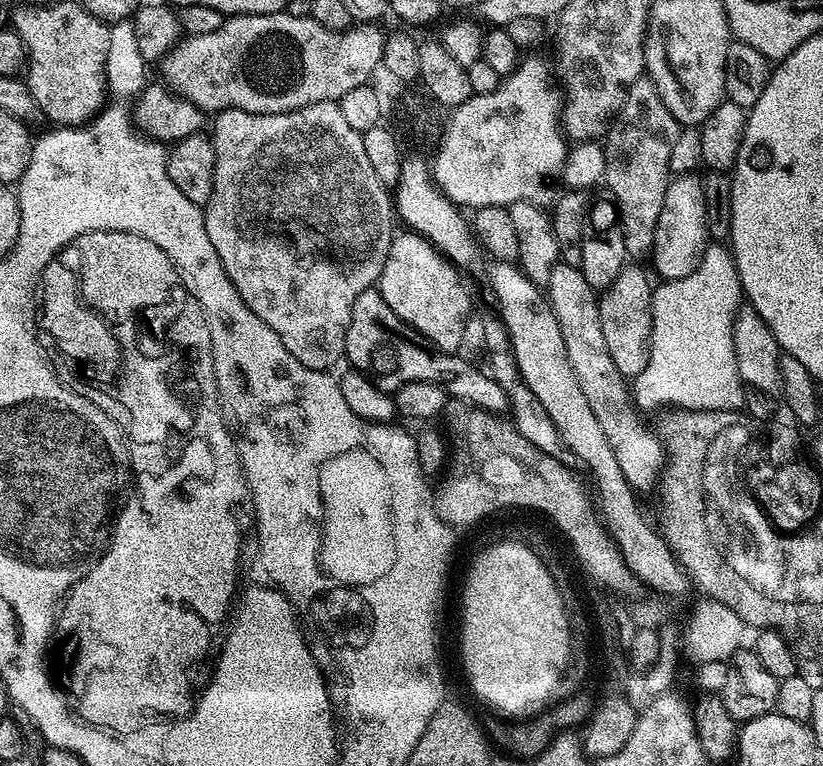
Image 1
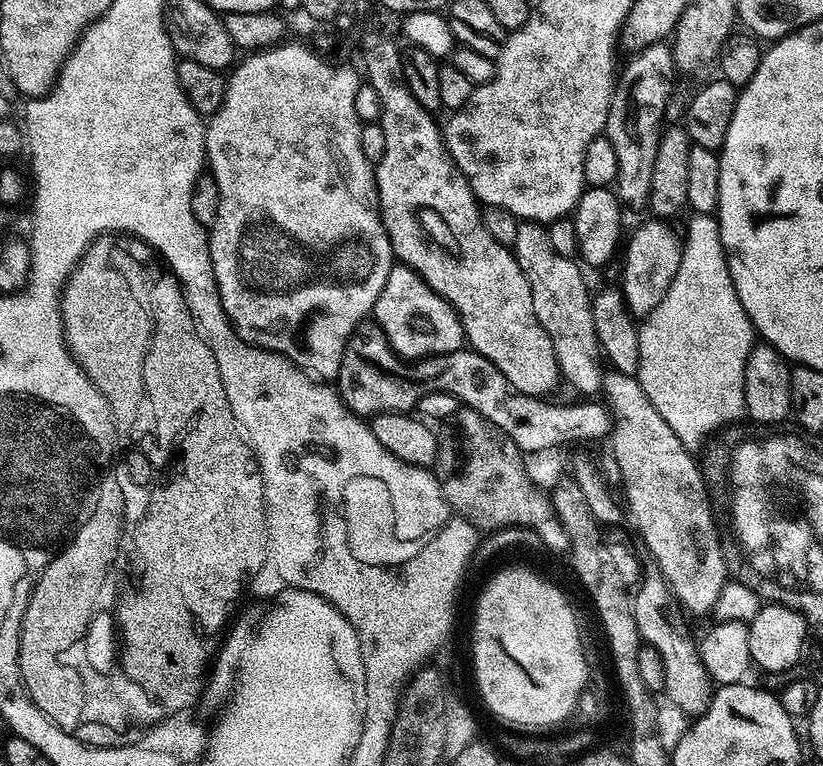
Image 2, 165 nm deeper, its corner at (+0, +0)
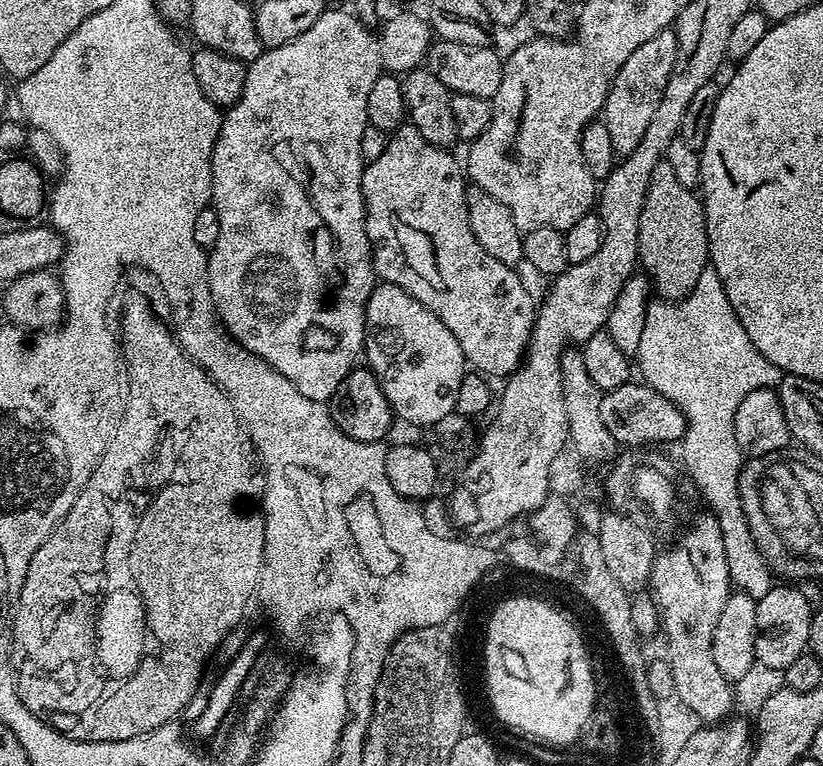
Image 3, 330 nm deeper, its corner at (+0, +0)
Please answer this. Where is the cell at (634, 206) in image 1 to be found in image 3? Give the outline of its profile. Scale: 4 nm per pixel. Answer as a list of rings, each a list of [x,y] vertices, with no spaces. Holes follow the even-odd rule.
[[[663,28],[654,38],[642,42],[612,79],[608,97],[604,103],[602,123],[610,130],[610,142],[614,142],[614,150],[621,157],[630,154],[634,146],[638,146],[650,118],[654,118],[654,110],[658,102],[662,102],[663,91],[666,90],[670,72],[674,70],[676,56],[676,34],[672,28]]]

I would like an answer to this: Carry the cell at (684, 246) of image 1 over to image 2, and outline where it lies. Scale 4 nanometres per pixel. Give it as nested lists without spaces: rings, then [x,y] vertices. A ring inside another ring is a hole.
[[[651,218],[640,224],[626,240],[624,252],[624,284],[622,291],[624,301],[628,303],[628,311],[633,317],[648,316],[658,306],[670,286],[674,282],[674,274],[678,274],[678,266],[682,262],[682,236],[679,231],[671,228],[664,218]],[[628,244],[628,249],[627,248]]]

